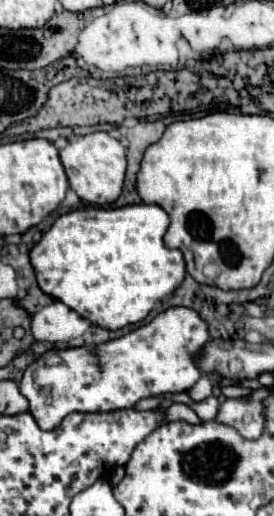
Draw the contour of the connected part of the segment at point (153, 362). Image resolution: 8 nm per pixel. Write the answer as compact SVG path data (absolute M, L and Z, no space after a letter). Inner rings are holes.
M171 307L159 313L151 323L115 339L101 343L93 349L77 347L65 351L53 351L53 355L61 357L61 379L57 381L57 371L49 367L49 387L45 389L41 383L41 369L45 371L47 365L41 367L41 361L33 363L21 383L19 391L29 401L29 413L37 421L37 425L45 431L55 429L63 417L69 413L97 413L97 411L115 411L133 407L143 397L167 395L189 391L197 379L201 377L199 369L195 367L193 357L199 355L199 347L207 343L207 323L187 307ZM37 391L45 391L47 397L35 397Z

